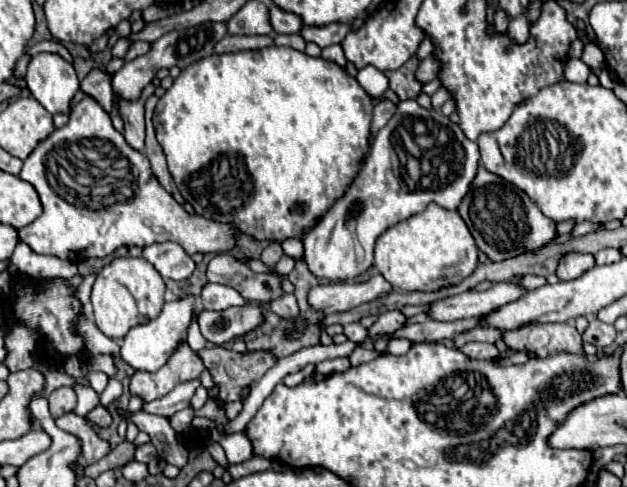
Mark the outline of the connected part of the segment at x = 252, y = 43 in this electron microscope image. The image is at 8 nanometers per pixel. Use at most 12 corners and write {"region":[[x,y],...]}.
{"region":[[225,35],[215,53],[257,51],[273,43],[271,37]]}

